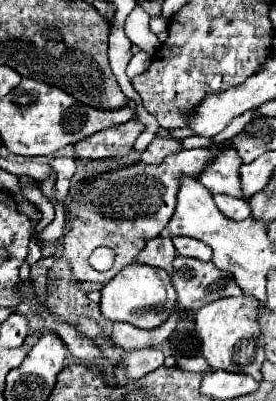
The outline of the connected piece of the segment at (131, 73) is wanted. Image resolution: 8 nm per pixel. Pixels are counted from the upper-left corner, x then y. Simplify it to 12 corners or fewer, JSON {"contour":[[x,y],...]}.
{"contour":[[135,53],[127,65],[127,77],[133,81],[151,65],[151,55]]}

